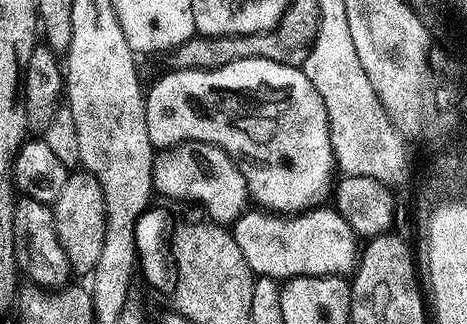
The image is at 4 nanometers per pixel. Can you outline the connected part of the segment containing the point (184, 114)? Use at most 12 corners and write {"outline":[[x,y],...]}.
{"outline":[[304,67],[177,68],[154,149],[215,144],[274,214],[326,203],[327,110]]}

